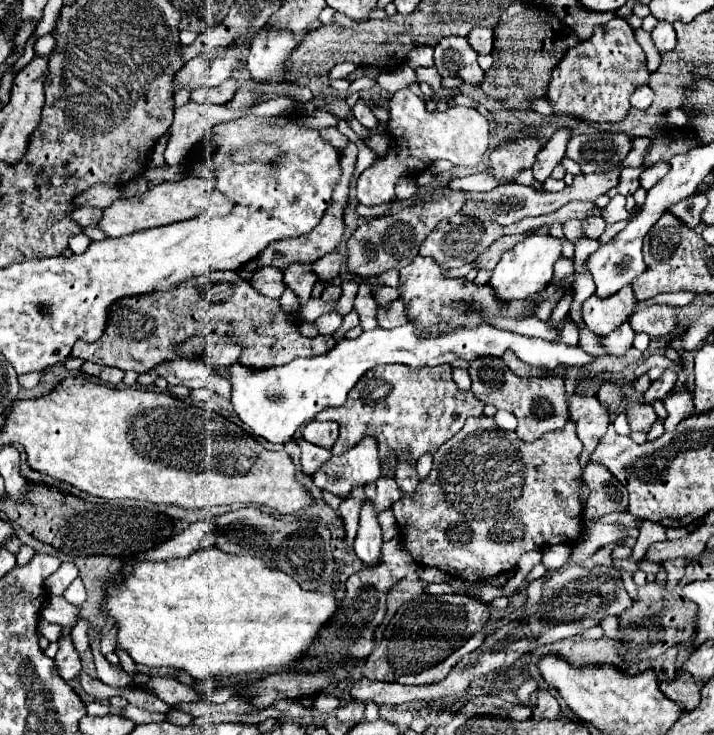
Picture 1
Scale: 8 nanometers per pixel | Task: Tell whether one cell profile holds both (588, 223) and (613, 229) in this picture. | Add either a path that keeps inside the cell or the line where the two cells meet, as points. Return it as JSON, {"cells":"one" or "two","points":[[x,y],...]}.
{"cells":"two","points":[[598,240],[600,236],[604,233],[606,224]]}

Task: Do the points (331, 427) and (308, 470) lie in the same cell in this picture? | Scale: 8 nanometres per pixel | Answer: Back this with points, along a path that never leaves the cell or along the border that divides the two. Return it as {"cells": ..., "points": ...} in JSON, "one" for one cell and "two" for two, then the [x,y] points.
{"cells":"two","points":[[303,439],[305,439],[307,442],[310,442],[311,444],[314,444],[315,446],[331,449]]}

